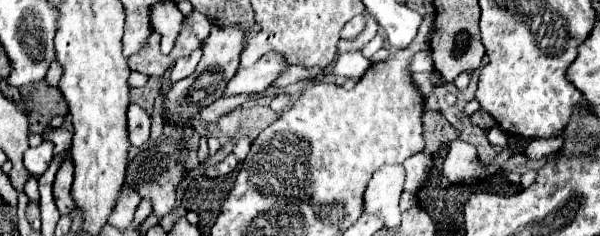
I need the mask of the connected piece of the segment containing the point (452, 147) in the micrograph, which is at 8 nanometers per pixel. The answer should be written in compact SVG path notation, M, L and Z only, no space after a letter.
M450 142L442 174L450 182L472 184L472 182L482 180L482 178L488 176L488 172L484 172L480 168L480 164L476 164L476 162L478 162L478 154L476 154L476 148L472 144Z

